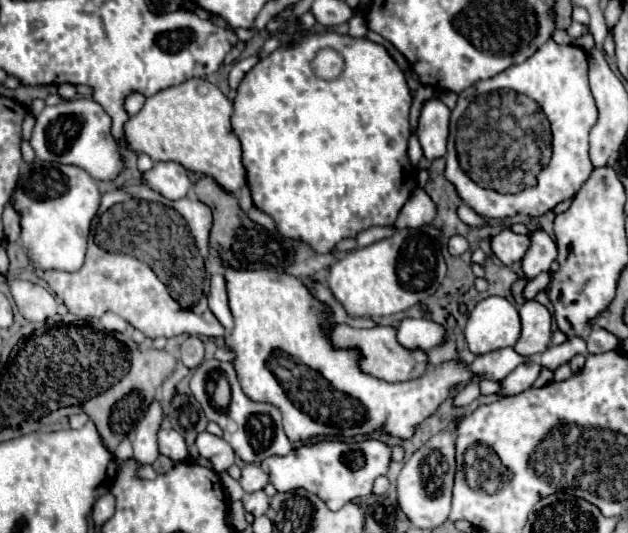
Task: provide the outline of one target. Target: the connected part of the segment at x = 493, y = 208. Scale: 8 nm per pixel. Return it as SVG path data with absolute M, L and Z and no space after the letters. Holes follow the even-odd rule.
M549 40L545 46L541 46L529 60L523 64L511 66L503 70L497 78L481 80L469 90L463 92L463 98L458 98L456 107L451 112L447 154L445 154L445 178L457 188L459 198L473 208L483 218L509 218L515 214L529 214L529 216L541 216L549 212L553 206L571 200L577 196L585 180L589 180L593 172L593 164L589 160L589 128L597 122L597 106L593 104L593 94L589 90L587 82L587 54L579 46L561 46L555 40ZM491 90L515 90L519 94L525 94L533 98L545 116L551 122L553 132L553 156L551 162L539 172L537 186L525 188L519 194L499 194L495 190L479 188L460 168L455 142L457 122L463 116L469 105L469 101L477 94L485 94Z

